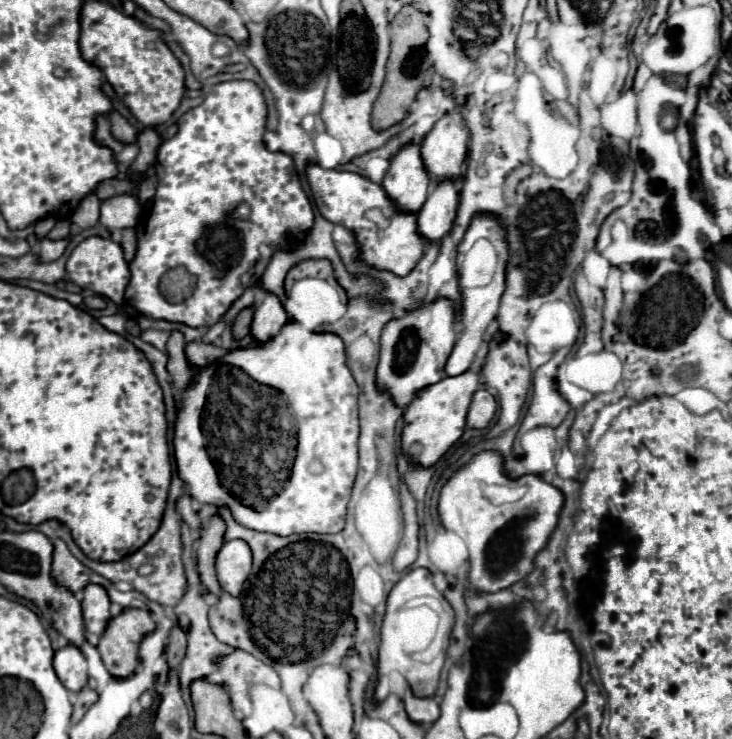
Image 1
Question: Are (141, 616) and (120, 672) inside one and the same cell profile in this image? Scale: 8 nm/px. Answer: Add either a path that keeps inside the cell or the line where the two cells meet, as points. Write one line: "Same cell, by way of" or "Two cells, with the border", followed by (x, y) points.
Same cell, by way of (123, 644)

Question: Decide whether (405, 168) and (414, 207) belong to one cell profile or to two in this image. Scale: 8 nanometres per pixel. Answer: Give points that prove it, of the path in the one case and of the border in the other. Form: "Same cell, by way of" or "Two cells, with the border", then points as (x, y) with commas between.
Same cell, by way of (403, 188)

